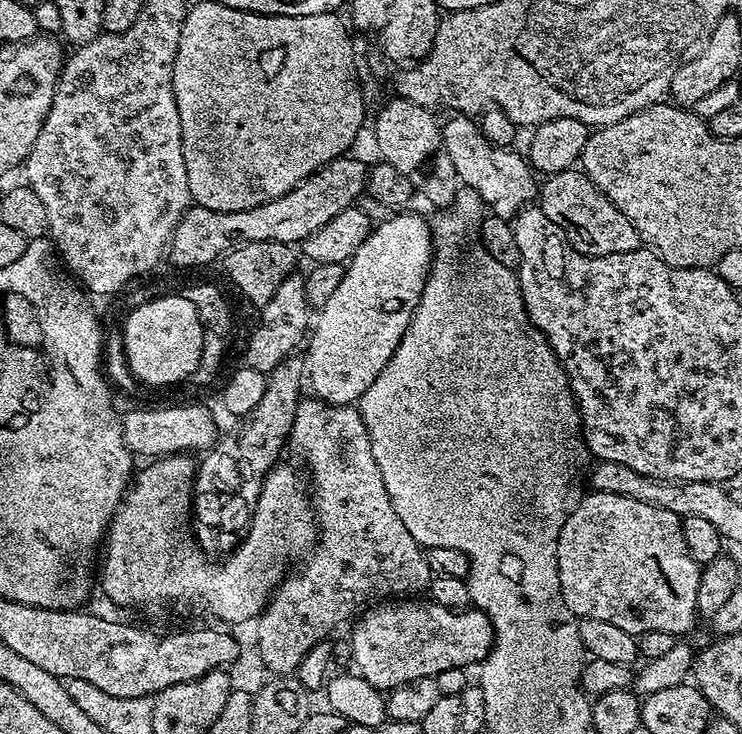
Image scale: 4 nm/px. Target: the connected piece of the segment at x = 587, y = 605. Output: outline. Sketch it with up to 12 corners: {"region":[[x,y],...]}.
{"region":[[585,495],[558,538],[573,617],[698,621],[681,517]]}

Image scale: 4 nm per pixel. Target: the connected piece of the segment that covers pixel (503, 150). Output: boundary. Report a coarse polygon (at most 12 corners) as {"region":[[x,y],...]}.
{"region":[[471,115],[442,124],[461,185],[511,221],[537,199],[538,176]]}

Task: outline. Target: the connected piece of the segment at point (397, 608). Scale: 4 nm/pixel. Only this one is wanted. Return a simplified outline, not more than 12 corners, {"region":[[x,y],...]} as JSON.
{"region":[[377,603],[351,629],[381,692],[477,665],[495,644],[480,609]]}

